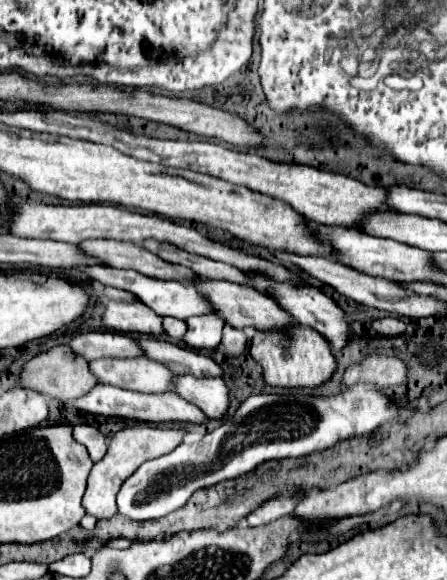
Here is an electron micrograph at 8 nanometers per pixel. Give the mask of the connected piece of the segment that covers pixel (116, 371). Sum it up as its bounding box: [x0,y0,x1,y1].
[88,357,174,393]

